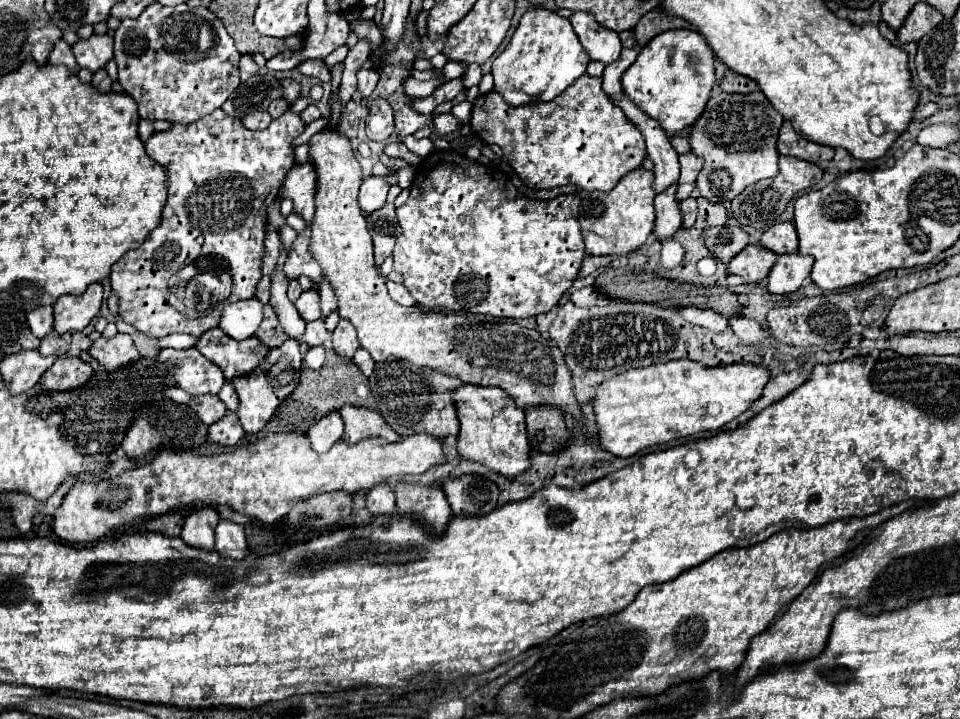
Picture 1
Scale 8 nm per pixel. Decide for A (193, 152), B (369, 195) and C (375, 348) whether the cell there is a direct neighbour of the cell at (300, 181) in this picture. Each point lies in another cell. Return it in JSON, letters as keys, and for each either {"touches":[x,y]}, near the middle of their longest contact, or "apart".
{"A":{"touches":[283,179]},"B":"apart","C":{"touches":[316,189]}}

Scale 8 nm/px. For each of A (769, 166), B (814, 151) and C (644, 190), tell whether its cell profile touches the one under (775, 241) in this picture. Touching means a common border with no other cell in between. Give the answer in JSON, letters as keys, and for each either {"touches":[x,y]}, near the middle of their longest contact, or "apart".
{"A":"apart","B":"apart","C":"apart"}

